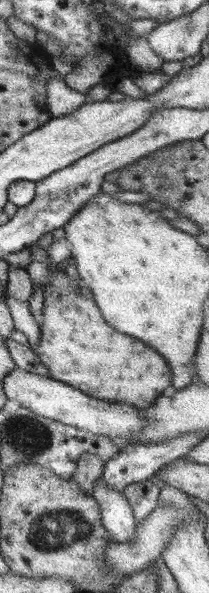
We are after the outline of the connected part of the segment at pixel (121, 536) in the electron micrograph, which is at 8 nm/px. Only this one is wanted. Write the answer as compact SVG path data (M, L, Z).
M102 477L96 482L91 495L99 504L103 527L115 543L127 543L137 535L137 519L124 491L108 487Z

